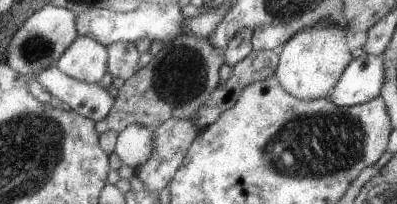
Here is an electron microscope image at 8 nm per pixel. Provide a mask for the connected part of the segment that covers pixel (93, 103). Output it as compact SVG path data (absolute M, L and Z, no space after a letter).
M55 64L34 77L45 90L50 92L51 96L68 104L71 110L81 116L93 119L95 122L105 118L115 102L101 84L86 83L68 77Z

